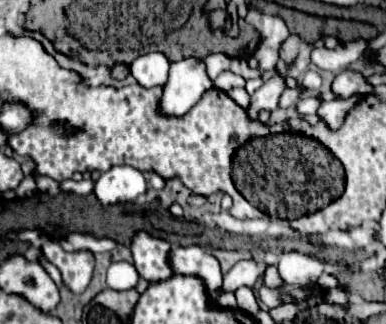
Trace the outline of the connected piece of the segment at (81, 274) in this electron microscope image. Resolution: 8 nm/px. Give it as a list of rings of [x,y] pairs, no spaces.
[[[47,239],[41,251],[47,261],[61,271],[63,283],[69,291],[79,295],[87,289],[95,269],[95,259],[91,251],[65,251],[57,239]]]

